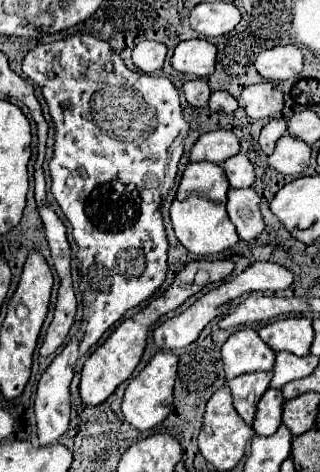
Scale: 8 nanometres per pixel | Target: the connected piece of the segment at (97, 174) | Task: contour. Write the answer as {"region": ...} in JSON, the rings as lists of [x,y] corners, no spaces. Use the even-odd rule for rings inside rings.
{"region":[[[75,34],[71,38],[65,40],[57,40],[51,44],[41,44],[33,50],[27,52],[27,56],[23,58],[21,70],[27,78],[31,78],[33,82],[39,84],[43,98],[49,106],[49,114],[55,122],[55,146],[53,146],[53,158],[49,162],[49,174],[51,174],[51,194],[55,196],[57,204],[61,206],[63,214],[67,216],[69,224],[73,226],[73,238],[79,246],[79,276],[81,276],[81,300],[83,300],[83,320],[79,324],[79,330],[75,332],[73,340],[61,350],[61,354],[49,364],[49,368],[43,372],[39,386],[37,386],[37,396],[35,396],[35,416],[37,416],[37,434],[39,434],[39,442],[41,446],[53,444],[57,442],[57,438],[67,430],[69,426],[69,412],[71,412],[71,396],[69,396],[69,384],[73,378],[73,364],[77,362],[77,358],[81,358],[91,346],[95,346],[101,336],[131,308],[139,306],[143,300],[147,300],[165,280],[167,274],[167,236],[165,236],[165,228],[163,228],[163,220],[161,220],[161,202],[163,202],[163,186],[173,186],[175,184],[175,176],[177,176],[177,164],[179,158],[183,154],[183,140],[189,132],[189,122],[183,118],[181,112],[181,104],[179,104],[179,92],[173,86],[173,82],[167,76],[155,76],[155,74],[143,74],[137,70],[129,70],[125,66],[125,62],[111,50],[109,42],[99,40],[95,36],[89,34]],[[111,198],[111,204],[99,204],[99,202],[107,202]]]}

